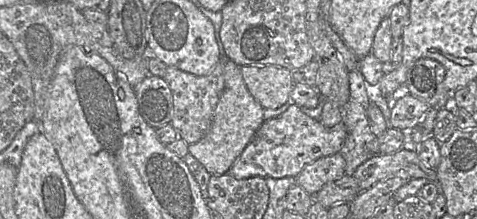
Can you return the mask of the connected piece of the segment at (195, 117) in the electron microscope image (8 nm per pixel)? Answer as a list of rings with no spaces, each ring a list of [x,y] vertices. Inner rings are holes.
[[[224,58],[205,76],[196,76],[175,67],[166,67],[163,79],[172,93],[172,119],[170,124],[188,144],[201,140],[210,130],[216,106],[224,90]]]

